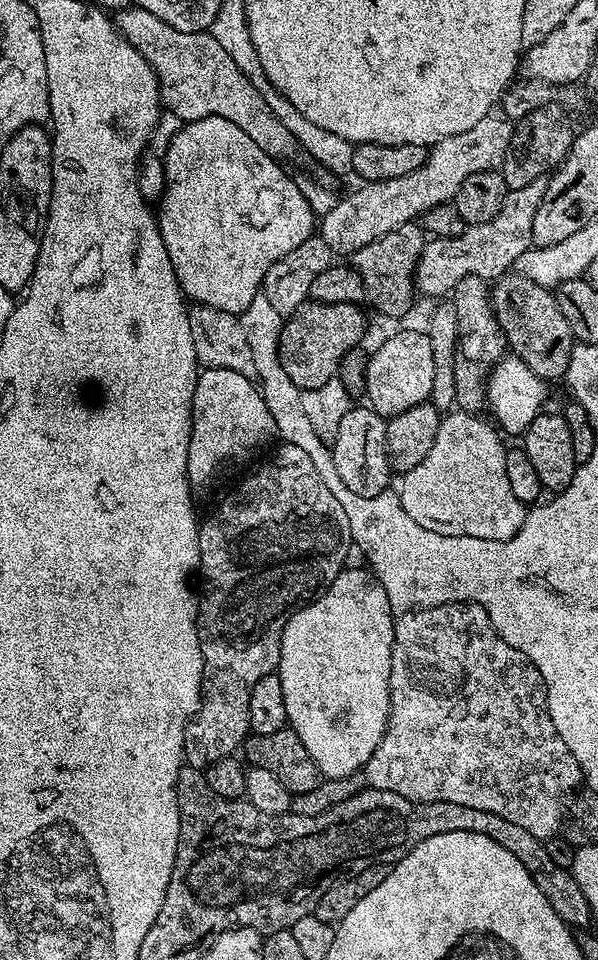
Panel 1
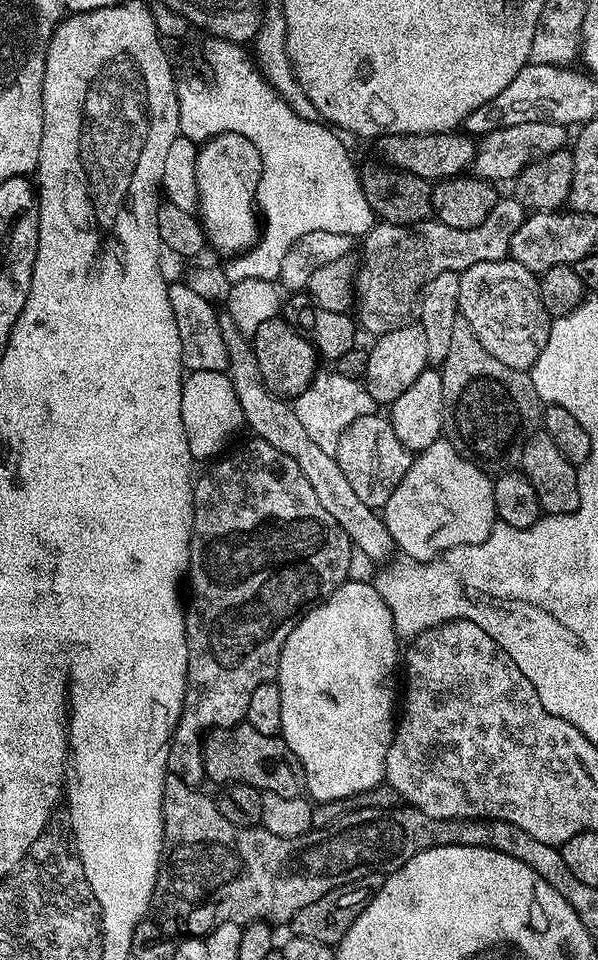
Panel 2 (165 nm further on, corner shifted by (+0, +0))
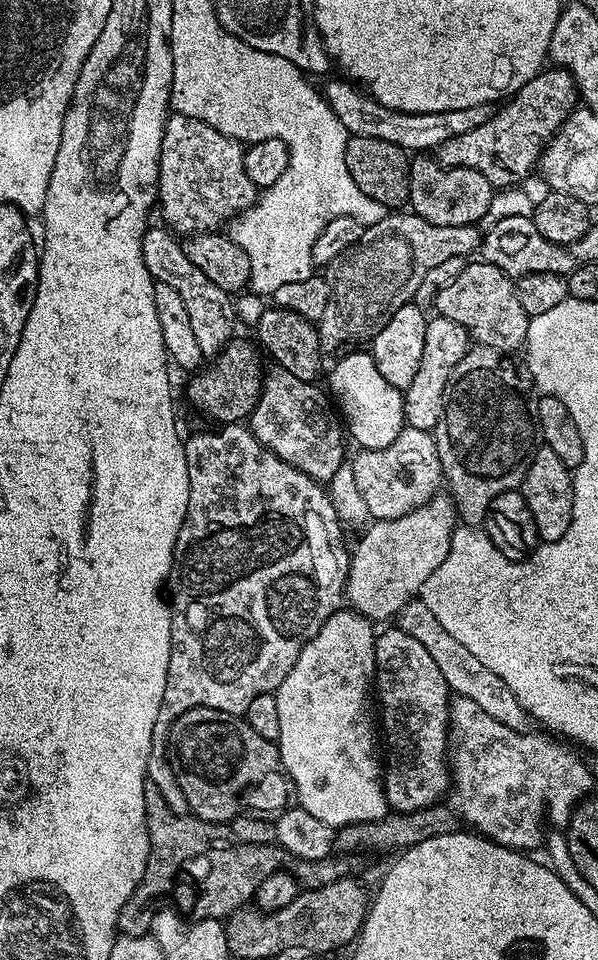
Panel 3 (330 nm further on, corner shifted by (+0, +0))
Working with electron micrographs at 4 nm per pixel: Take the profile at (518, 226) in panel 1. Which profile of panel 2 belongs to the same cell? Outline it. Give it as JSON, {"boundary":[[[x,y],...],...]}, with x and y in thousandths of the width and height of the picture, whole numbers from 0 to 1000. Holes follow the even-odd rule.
{"boundary":[[[836,206],[813,231],[786,240],[746,235],[727,227],[687,235],[630,232],[607,247],[609,264],[599,267],[592,308],[599,321],[602,317],[600,341],[620,348],[666,344],[691,332],[714,293],[741,283],[778,283],[799,273],[844,270],[851,266],[853,248],[873,235],[878,224],[880,219],[861,206]]]}

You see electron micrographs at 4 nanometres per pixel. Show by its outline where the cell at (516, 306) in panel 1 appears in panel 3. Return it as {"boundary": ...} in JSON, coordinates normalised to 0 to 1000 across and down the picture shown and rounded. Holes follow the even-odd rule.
{"boundary":[[[778,274],[773,285],[731,306],[726,321],[753,335],[766,335],[798,359],[831,363],[844,369],[855,368],[855,363],[868,364],[883,347],[886,330],[873,323],[873,315],[866,315],[863,292],[824,275]]]}

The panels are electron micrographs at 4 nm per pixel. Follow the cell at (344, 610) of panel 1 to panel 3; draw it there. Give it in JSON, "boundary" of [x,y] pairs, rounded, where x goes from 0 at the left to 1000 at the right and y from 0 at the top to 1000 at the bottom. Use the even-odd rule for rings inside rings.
{"boundary":[[[562,636],[538,656],[532,656],[532,660],[512,669],[505,681],[498,681],[498,690],[492,690],[485,702],[478,702],[458,722],[465,731],[465,753],[472,756],[465,778],[482,811],[492,818],[493,832],[500,841],[545,856],[545,860],[557,865],[640,854],[652,846],[649,832],[642,829],[639,792],[629,789],[632,763],[622,759],[629,703],[625,673],[630,664],[622,654],[624,647],[597,638]]]}

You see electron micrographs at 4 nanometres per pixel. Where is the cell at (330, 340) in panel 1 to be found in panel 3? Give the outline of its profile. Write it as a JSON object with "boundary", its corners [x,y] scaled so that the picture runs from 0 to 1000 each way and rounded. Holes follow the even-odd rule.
{"boundary":[[[400,352],[383,354],[381,359],[366,371],[360,372],[358,377],[349,378],[339,385],[329,386],[316,395],[323,395],[314,400],[316,419],[331,428],[356,433],[363,443],[413,439],[435,414],[445,382],[441,383],[440,377],[435,376],[436,364],[420,353],[416,354],[400,354]]]}

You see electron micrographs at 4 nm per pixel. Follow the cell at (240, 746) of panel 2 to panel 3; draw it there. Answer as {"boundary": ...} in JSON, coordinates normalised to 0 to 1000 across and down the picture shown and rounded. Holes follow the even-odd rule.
{"boundary":[[[319,738],[294,747],[278,770],[281,792],[304,827],[311,827],[314,845],[334,854],[380,859],[393,850],[467,848],[483,841],[492,818],[482,811],[467,778],[418,760],[403,747],[371,740]]]}

